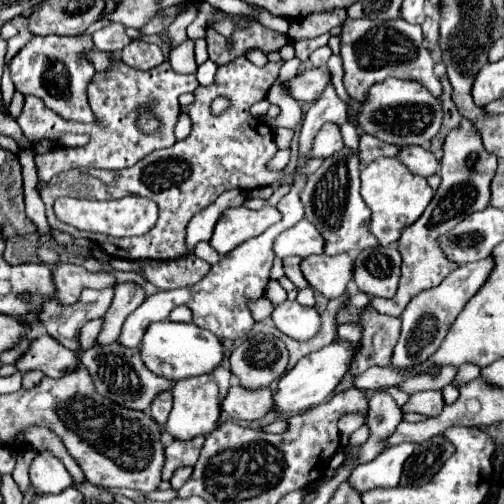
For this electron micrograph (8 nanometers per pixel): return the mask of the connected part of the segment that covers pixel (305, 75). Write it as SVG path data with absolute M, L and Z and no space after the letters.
M310 68L290 80L288 90L300 102L314 102L320 98L324 88L330 84L332 74L328 68Z

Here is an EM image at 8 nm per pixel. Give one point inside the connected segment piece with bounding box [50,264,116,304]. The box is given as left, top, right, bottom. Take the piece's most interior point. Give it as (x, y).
(69, 279)

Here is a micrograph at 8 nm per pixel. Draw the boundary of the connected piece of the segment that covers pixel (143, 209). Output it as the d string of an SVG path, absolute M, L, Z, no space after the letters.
M124 196L110 202L92 202L92 200L56 200L56 216L81 231L100 232L110 236L142 236L158 220L158 206L150 198L142 196Z

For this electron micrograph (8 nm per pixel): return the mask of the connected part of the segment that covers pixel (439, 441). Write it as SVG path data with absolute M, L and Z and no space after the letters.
M434 436L422 442L416 448L416 452L412 452L412 456L406 460L400 486L426 484L442 468L442 464L452 456L452 452L454 452L452 444L442 436Z

